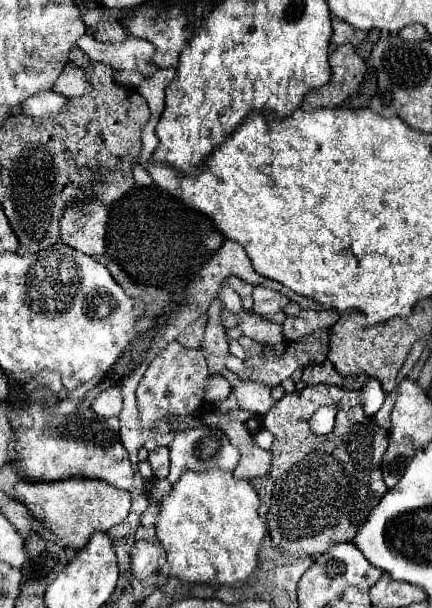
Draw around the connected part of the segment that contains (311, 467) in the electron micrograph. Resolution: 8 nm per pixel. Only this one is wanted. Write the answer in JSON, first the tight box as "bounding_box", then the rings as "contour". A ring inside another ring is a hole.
{"bounding_box":[264,385,388,555],"contour":[[[308,385],[294,393],[284,393],[280,401],[264,415],[264,427],[274,435],[270,477],[274,479],[272,503],[268,509],[268,531],[272,543],[294,555],[320,555],[340,541],[352,541],[356,531],[366,523],[366,517],[384,497],[388,487],[384,485],[380,463],[388,447],[388,433],[376,423],[374,417],[366,417],[360,405],[360,391],[344,391],[330,385]],[[334,403],[338,405],[338,417],[334,429],[326,437],[310,433],[310,407]]]}

